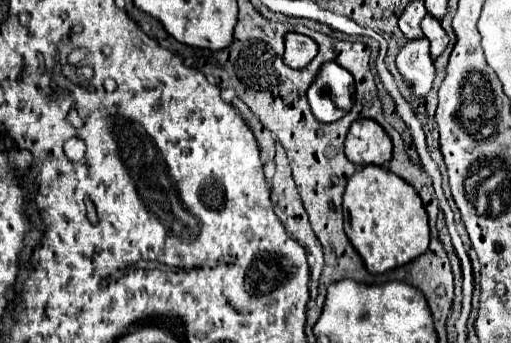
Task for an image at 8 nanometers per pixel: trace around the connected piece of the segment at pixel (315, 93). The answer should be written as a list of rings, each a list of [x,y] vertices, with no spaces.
[[[325,63],[307,91],[313,115],[323,123],[341,119],[353,105],[353,77],[337,63]]]

